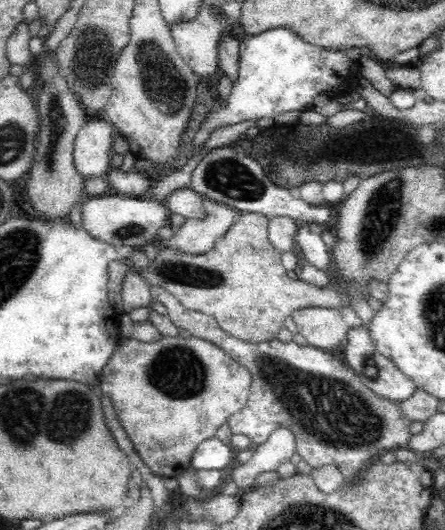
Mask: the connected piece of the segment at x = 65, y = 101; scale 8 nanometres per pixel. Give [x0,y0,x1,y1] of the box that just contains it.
[28,54,87,219]

